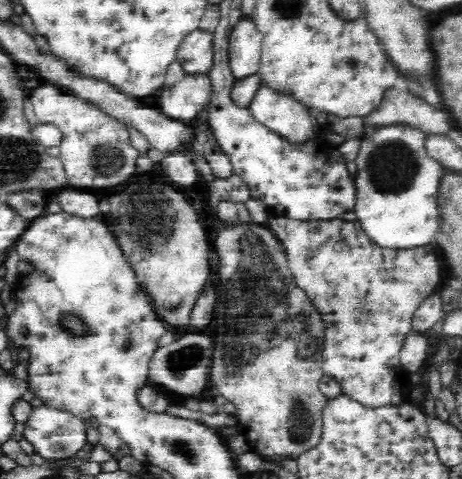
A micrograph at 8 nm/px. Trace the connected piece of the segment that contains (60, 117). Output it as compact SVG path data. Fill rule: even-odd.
M42 81L28 91L39 123L51 123L62 134L59 162L63 163L67 182L73 188L115 188L135 174L136 160L140 156L129 140L129 126L111 118L97 105L71 95L68 91Z

